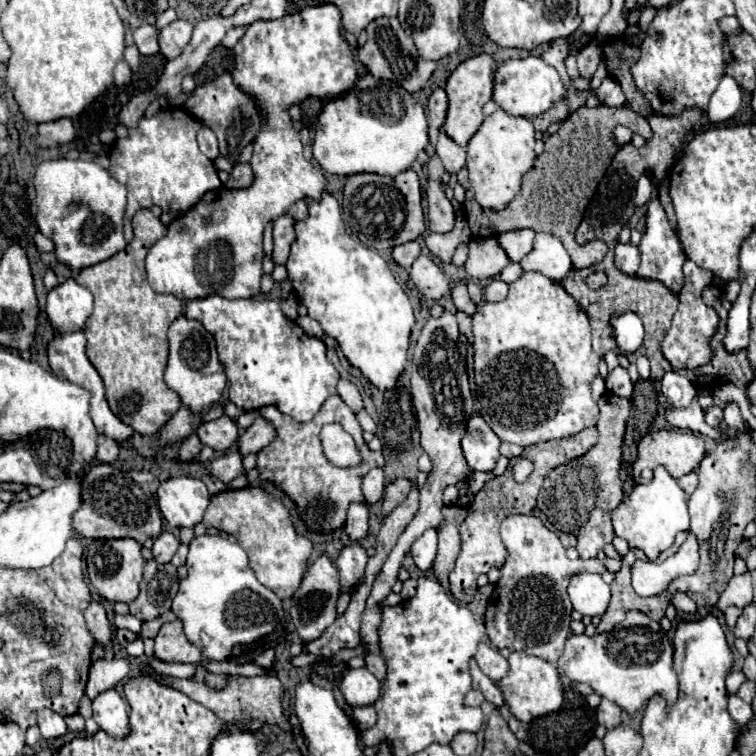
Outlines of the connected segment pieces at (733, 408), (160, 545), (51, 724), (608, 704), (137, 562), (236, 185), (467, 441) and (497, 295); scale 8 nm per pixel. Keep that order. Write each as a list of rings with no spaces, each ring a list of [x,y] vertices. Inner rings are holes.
[[[728,403],[728,405],[724,407],[724,421],[726,421],[726,425],[730,427],[730,431],[734,431],[734,433],[746,431],[746,421],[742,419],[740,409],[738,409],[736,403]]]
[[[162,531],[160,537],[154,539],[154,547],[152,547],[152,555],[158,563],[170,563],[170,559],[174,557],[176,549],[180,547],[180,541],[176,539],[176,535]]]
[[[40,709],[40,713],[38,713],[38,727],[40,727],[40,735],[44,739],[56,739],[56,737],[62,737],[62,735],[68,733],[64,717],[60,717],[52,709]]]
[[[602,699],[602,703],[600,703],[598,709],[596,709],[596,719],[598,719],[598,723],[604,725],[606,729],[614,729],[616,725],[622,723],[620,717],[622,717],[622,709],[620,709],[616,703],[612,703],[612,701],[608,701],[608,699]]]
[[[96,539],[86,549],[88,577],[100,597],[106,601],[130,603],[138,597],[138,585],[144,573],[144,559],[140,555],[140,543],[134,539]],[[120,557],[120,561],[118,561]]]
[[[236,163],[232,173],[230,173],[230,179],[226,183],[226,187],[230,189],[244,189],[244,187],[250,187],[254,181],[254,175],[252,175],[252,169],[248,163]]]
[[[474,415],[468,421],[466,435],[462,439],[464,457],[472,471],[492,471],[500,457],[498,453],[500,439],[498,435],[486,425],[480,415]]]
[[[492,279],[484,291],[486,301],[504,301],[506,295],[508,295],[508,283],[504,283],[502,279]]]

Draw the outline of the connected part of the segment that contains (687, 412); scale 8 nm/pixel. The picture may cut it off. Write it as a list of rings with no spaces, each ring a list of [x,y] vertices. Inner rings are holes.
[[[694,399],[690,407],[684,407],[684,409],[666,409],[666,419],[670,425],[674,427],[682,427],[682,429],[690,429],[694,433],[700,433],[700,435],[708,435],[716,440],[721,440],[722,435],[725,433],[706,425],[704,421],[704,411],[702,407],[698,405],[698,401]]]

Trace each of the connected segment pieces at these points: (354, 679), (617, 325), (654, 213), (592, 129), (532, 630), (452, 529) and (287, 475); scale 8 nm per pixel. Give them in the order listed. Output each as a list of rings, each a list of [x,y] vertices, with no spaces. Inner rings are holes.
[[[366,667],[350,669],[342,679],[342,693],[350,707],[374,705],[380,697],[380,683]]]
[[[628,311],[628,313],[622,313],[622,315],[612,315],[610,325],[612,325],[614,339],[620,347],[620,351],[624,351],[624,353],[636,351],[642,345],[644,327],[642,327],[642,321],[636,313]]]
[[[652,199],[648,203],[648,213],[646,213],[646,231],[642,235],[642,241],[638,245],[640,249],[640,269],[636,271],[636,277],[640,279],[654,279],[666,285],[672,293],[678,293],[684,285],[684,275],[682,275],[682,265],[686,261],[684,251],[676,239],[676,233],[670,229],[670,223],[666,219],[666,213],[660,205],[658,199]]]
[[[606,105],[594,107],[594,109],[592,107],[580,107],[560,125],[560,129],[554,135],[550,135],[546,139],[544,153],[536,159],[532,171],[528,171],[524,175],[522,191],[500,213],[496,213],[492,209],[482,209],[478,205],[478,201],[472,195],[470,183],[468,183],[468,171],[462,169],[458,173],[458,183],[462,187],[466,187],[464,215],[468,219],[472,235],[474,237],[492,237],[492,235],[496,235],[496,231],[516,231],[516,229],[544,231],[544,233],[552,233],[556,239],[562,241],[562,245],[566,247],[568,255],[572,257],[572,265],[576,269],[584,269],[584,267],[592,267],[592,265],[600,263],[606,255],[606,247],[578,245],[574,241],[574,231],[578,229],[578,225],[582,221],[584,209],[586,209],[598,181],[604,177],[616,151],[620,149],[620,145],[614,143],[614,127],[616,125],[624,125],[624,127],[632,129],[634,133],[640,133],[646,139],[652,137],[652,129],[650,129],[646,117],[638,115],[630,107],[620,107],[620,109],[606,107]],[[566,187],[570,187],[572,191],[566,193]],[[536,193],[540,195],[540,199],[536,199],[538,197]],[[572,193],[574,193],[574,197],[570,199],[568,195],[572,195]]]
[[[510,515],[502,523],[502,541],[508,551],[506,563],[500,569],[502,577],[496,583],[488,611],[486,611],[486,633],[490,643],[498,649],[508,647],[510,651],[524,651],[532,657],[542,657],[556,663],[564,651],[564,641],[570,633],[572,603],[566,587],[576,573],[594,571],[606,573],[606,565],[592,557],[588,561],[568,559],[566,549],[558,535],[550,531],[540,517],[532,515]]]
[[[450,505],[450,507],[444,507],[442,513],[444,513],[444,519],[440,527],[436,529],[438,531],[438,555],[436,555],[432,573],[442,585],[448,585],[448,573],[454,569],[456,557],[460,553],[458,527],[466,517],[466,509]]]
[[[332,395],[322,405],[320,413],[316,413],[316,417],[306,423],[300,423],[300,421],[288,417],[286,413],[280,413],[280,409],[276,409],[274,405],[260,409],[260,415],[266,417],[268,421],[272,421],[278,431],[276,439],[258,453],[256,469],[260,473],[260,479],[272,481],[278,489],[282,489],[296,503],[298,515],[306,523],[308,531],[330,533],[330,531],[340,529],[346,521],[348,507],[352,503],[366,503],[364,495],[360,491],[364,475],[374,467],[384,467],[384,457],[374,457],[374,453],[368,449],[368,445],[362,437],[362,427],[356,421],[354,411],[348,409],[348,405],[344,405],[344,401],[338,395]],[[326,423],[340,423],[344,427],[344,431],[348,431],[354,437],[356,447],[360,449],[360,453],[364,457],[362,465],[350,467],[350,469],[340,469],[340,467],[334,467],[332,463],[328,463],[328,459],[322,453],[320,437],[318,437],[322,425],[326,425]]]

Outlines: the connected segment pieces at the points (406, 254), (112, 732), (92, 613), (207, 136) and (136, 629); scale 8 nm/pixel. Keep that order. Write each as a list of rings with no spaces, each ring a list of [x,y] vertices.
[[[410,241],[410,243],[398,245],[398,247],[394,247],[394,251],[392,251],[392,257],[394,257],[394,261],[396,261],[400,267],[410,267],[410,265],[416,261],[418,255],[420,255],[420,245],[418,245],[418,241]]]
[[[114,689],[100,693],[94,703],[94,721],[106,731],[110,737],[128,737],[128,709],[122,695]]]
[[[92,601],[88,605],[88,609],[84,611],[84,619],[86,619],[88,631],[94,635],[94,639],[96,639],[98,645],[104,647],[104,645],[111,642],[113,632],[109,620],[106,619],[106,611],[104,611],[102,603]]]
[[[202,123],[196,137],[198,137],[198,147],[200,147],[200,151],[202,151],[208,159],[216,159],[216,157],[220,155],[220,153],[218,153],[216,135],[214,135],[214,131],[212,131],[210,127],[206,127],[206,125]]]
[[[114,615],[114,625],[116,627],[126,627],[132,633],[138,635],[140,633],[140,627],[142,627],[142,621],[136,619],[136,617],[132,617],[132,615]]]

